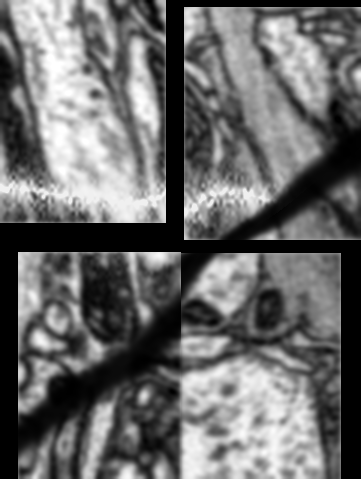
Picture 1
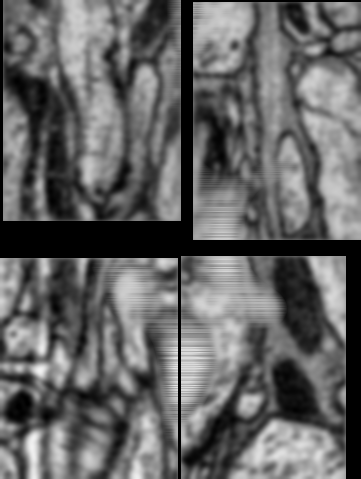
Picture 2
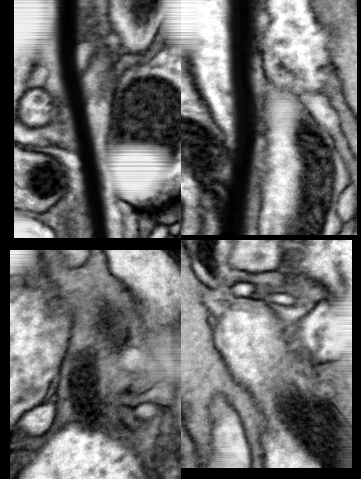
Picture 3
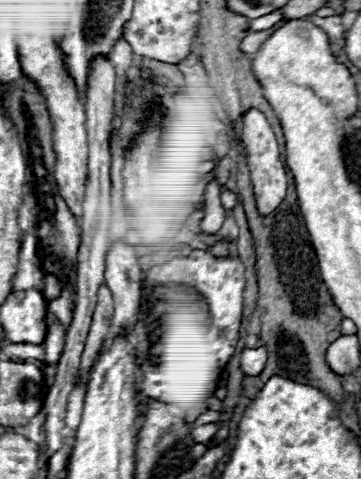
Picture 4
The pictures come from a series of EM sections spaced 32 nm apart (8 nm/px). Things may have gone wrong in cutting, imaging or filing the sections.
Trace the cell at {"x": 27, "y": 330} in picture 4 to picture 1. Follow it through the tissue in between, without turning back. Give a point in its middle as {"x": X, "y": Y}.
{"x": 56, "y": 318}

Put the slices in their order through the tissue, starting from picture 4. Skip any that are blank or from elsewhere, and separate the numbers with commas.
4, 2, 3, 1

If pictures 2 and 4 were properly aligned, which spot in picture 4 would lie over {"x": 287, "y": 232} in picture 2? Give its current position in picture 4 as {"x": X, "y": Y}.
{"x": 265, "y": 210}

